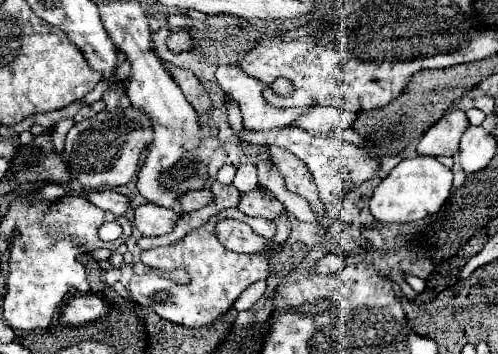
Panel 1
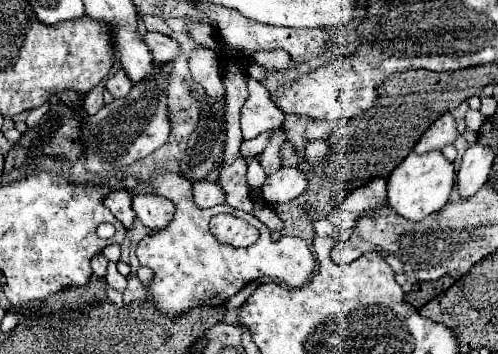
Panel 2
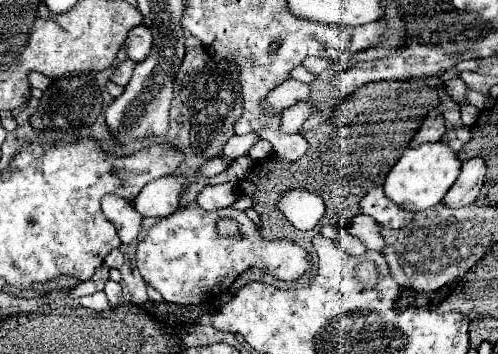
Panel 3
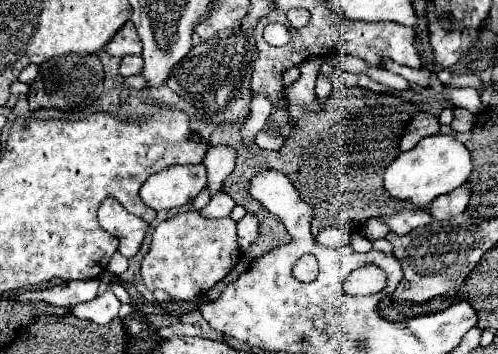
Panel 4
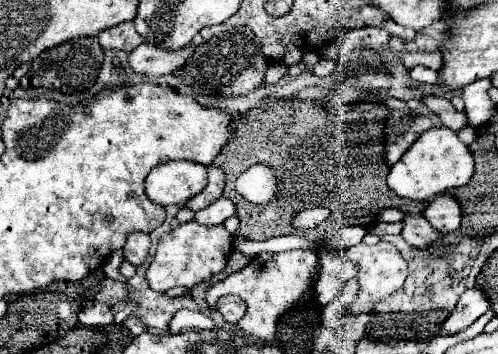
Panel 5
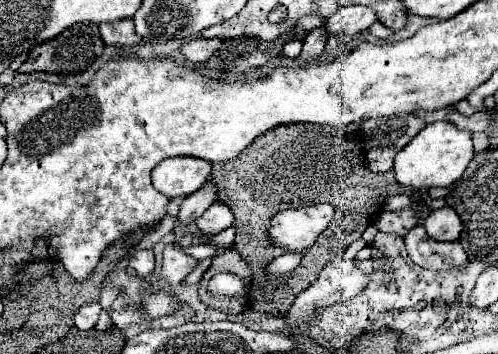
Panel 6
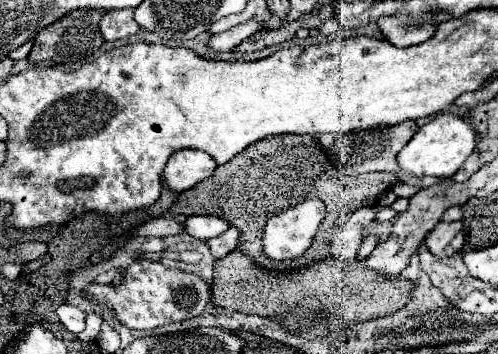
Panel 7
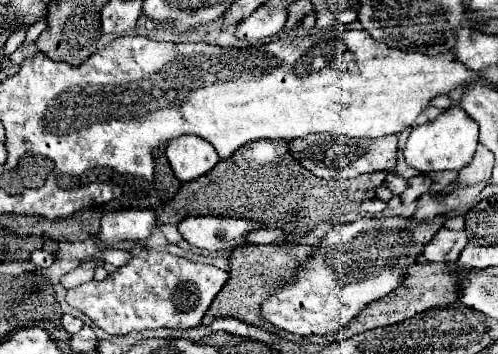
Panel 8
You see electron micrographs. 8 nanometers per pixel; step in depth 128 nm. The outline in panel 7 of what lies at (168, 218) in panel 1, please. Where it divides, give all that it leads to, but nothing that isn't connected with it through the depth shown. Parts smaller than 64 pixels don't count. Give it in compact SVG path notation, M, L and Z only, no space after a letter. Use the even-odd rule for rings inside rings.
M178 150L170 156L164 168L164 180L170 190L184 192L194 184L208 178L216 168L216 162L204 150Z

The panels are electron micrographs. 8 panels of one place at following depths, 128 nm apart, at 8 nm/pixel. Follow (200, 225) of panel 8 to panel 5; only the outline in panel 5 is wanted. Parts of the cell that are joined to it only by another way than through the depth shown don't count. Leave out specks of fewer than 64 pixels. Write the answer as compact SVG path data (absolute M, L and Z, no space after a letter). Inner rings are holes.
M220 198L216 202L212 202L208 208L200 210L194 214L194 220L198 224L206 224L206 226L218 226L224 224L224 220L228 220L230 216L234 216L234 204L228 198Z

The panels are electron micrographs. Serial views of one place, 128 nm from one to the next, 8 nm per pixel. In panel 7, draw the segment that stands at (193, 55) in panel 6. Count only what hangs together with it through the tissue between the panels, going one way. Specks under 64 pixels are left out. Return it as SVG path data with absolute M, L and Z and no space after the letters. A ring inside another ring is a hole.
M248 20L248 22L242 22L226 32L220 32L220 34L214 34L212 40L210 40L210 48L212 50L232 50L236 48L240 42L244 42L246 38L254 36L256 32L262 32L264 30L264 24L260 20Z

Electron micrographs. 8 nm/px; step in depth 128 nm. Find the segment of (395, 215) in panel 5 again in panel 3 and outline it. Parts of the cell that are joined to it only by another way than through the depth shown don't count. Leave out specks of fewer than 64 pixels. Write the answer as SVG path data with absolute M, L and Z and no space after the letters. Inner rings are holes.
M364 214L354 216L350 220L348 232L352 236L360 238L368 250L382 250L384 248L384 238L380 236L380 226L370 216L364 216Z

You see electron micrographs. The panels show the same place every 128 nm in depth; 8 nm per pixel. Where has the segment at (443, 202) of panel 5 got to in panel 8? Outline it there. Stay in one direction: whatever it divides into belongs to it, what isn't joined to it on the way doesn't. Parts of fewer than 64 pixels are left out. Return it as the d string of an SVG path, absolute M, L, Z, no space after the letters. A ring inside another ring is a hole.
M442 228L436 234L436 240L432 240L432 244L428 244L428 248L424 250L424 258L428 262L442 262L442 264L454 262L454 260L458 260L460 252L464 250L466 244L468 244L466 232Z

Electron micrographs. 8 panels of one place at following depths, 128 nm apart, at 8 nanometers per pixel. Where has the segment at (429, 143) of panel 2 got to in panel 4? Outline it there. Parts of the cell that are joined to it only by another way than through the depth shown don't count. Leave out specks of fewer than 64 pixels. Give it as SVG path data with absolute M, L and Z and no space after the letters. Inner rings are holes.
M418 112L416 116L410 118L408 126L404 128L404 134L400 138L400 150L406 152L410 148L414 148L422 138L438 134L440 132L440 122L438 118L434 118L432 114L422 114Z

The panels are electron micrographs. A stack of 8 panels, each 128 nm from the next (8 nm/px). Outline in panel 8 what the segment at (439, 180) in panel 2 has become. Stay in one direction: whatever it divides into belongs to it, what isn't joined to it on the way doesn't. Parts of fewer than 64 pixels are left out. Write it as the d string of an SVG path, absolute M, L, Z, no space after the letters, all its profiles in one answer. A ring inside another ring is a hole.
M452 104L448 110L438 114L434 120L428 120L412 128L404 158L418 172L440 172L440 170L460 170L470 164L478 146L478 124L458 106Z

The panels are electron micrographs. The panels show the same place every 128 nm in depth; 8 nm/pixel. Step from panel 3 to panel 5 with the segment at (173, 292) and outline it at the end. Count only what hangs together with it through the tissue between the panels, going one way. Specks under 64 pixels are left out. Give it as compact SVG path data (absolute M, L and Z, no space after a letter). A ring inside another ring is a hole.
M190 220L160 238L156 256L146 272L148 284L156 292L166 292L176 286L192 288L198 282L222 272L230 252L232 252L232 236L224 226L200 226L194 220Z

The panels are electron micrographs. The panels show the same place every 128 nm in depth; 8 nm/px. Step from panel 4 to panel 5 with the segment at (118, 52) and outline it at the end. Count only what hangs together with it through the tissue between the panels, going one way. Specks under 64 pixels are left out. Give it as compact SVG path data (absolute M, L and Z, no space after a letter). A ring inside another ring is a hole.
M122 22L118 26L106 28L98 34L100 46L106 48L116 48L116 50L126 50L132 52L132 48L140 46L144 40L134 32L134 22Z

